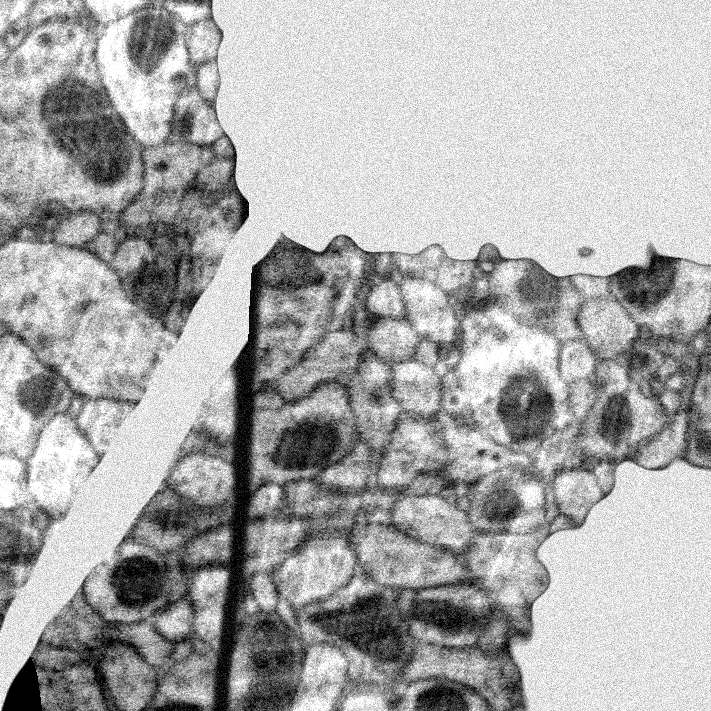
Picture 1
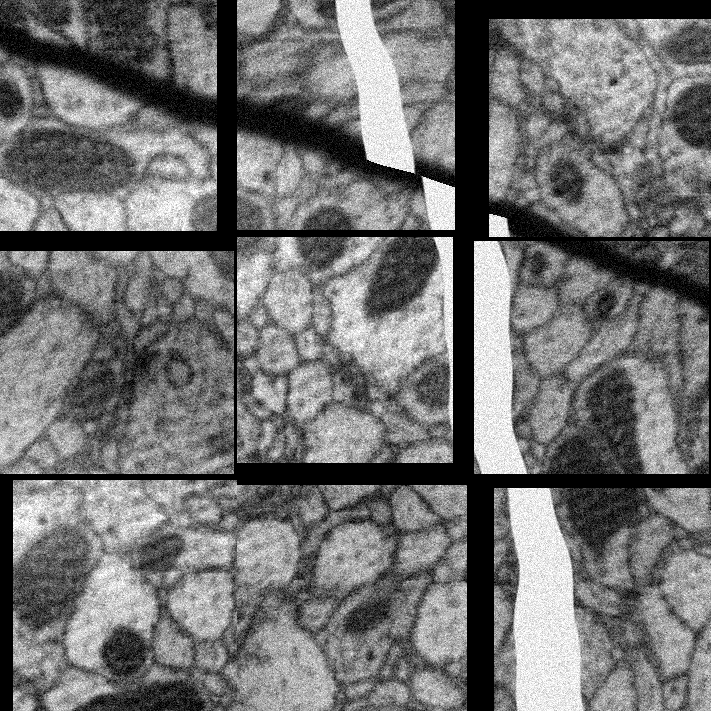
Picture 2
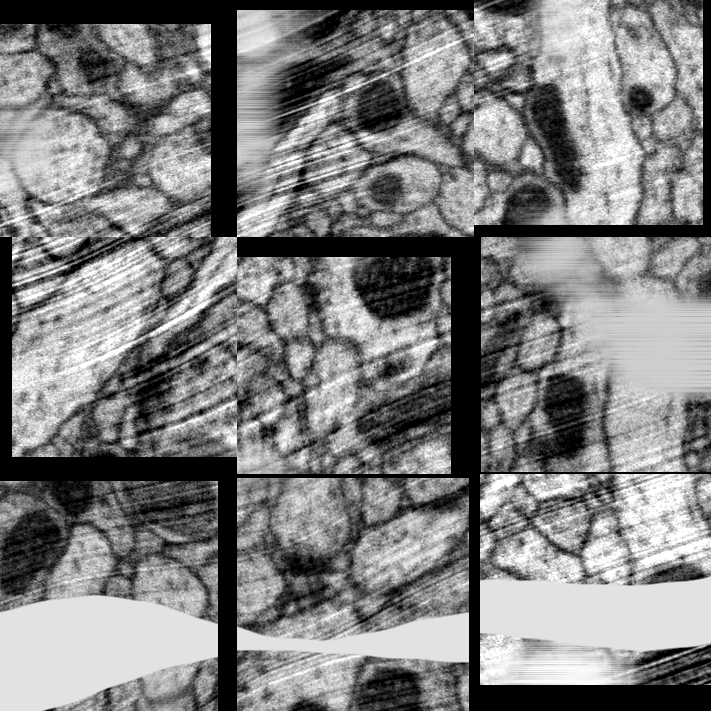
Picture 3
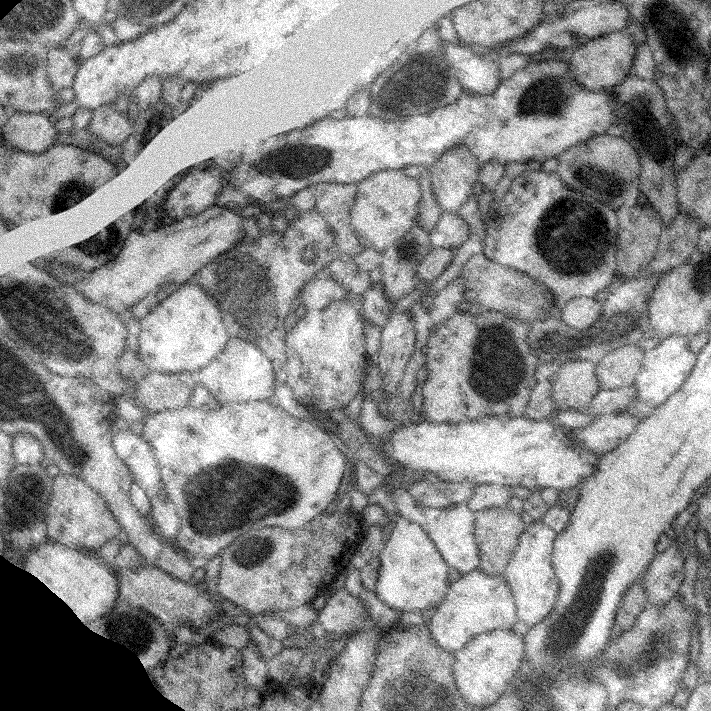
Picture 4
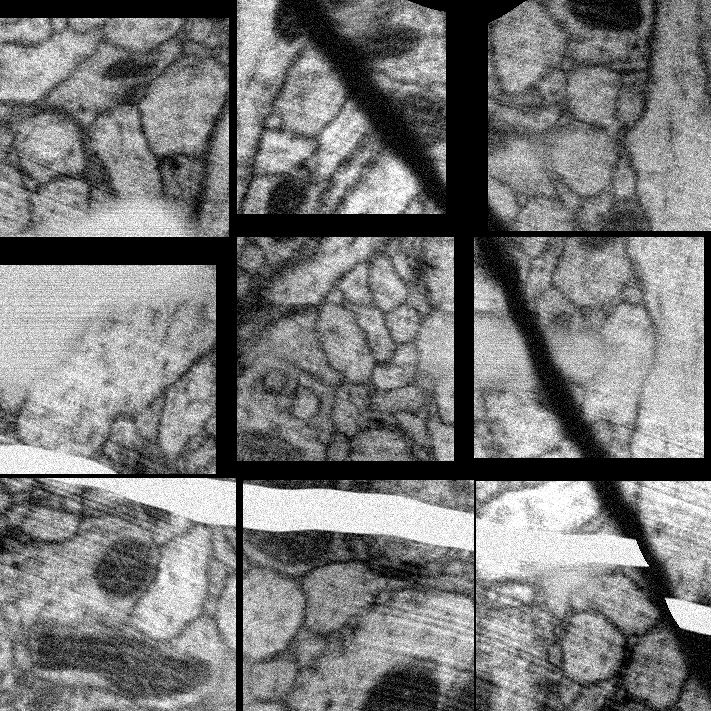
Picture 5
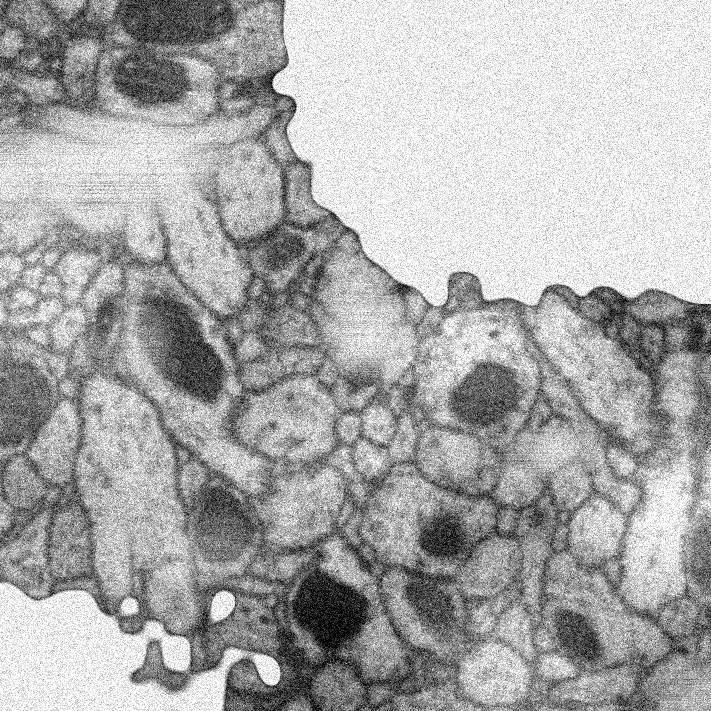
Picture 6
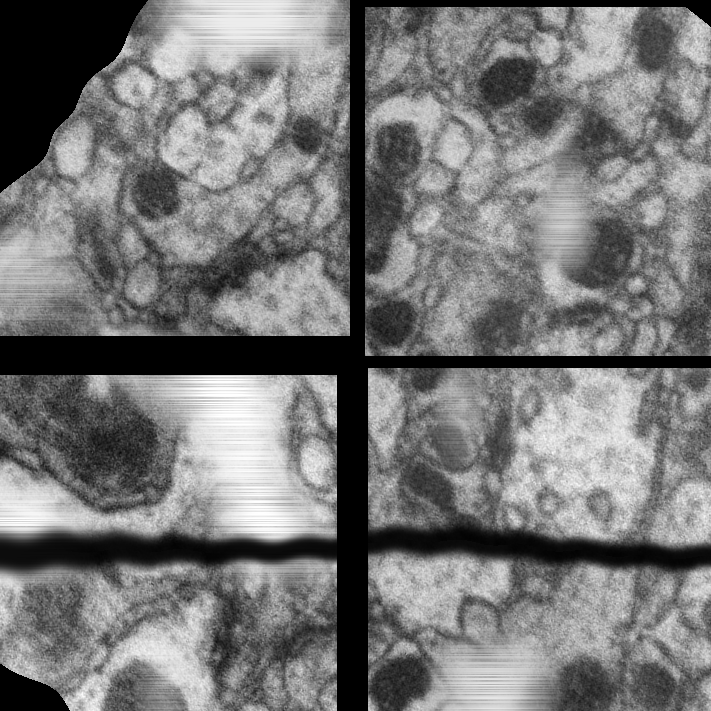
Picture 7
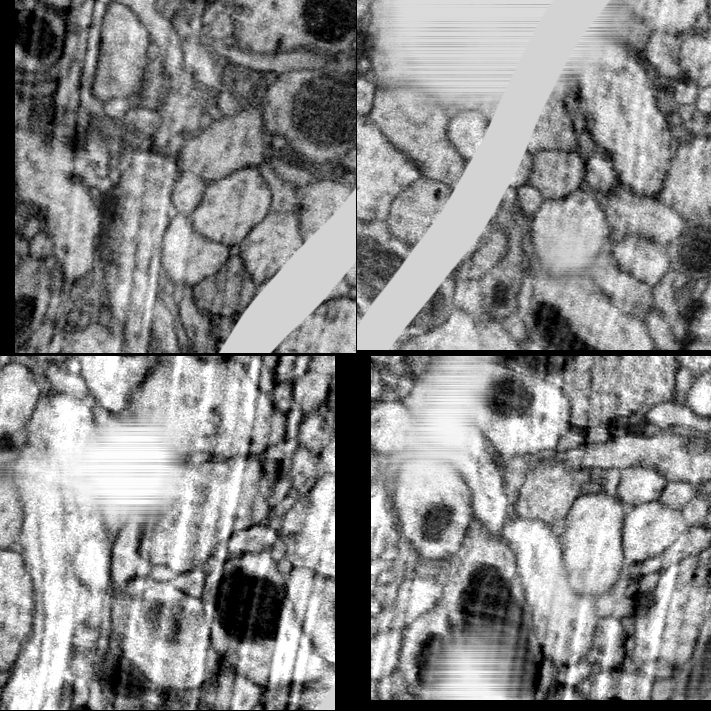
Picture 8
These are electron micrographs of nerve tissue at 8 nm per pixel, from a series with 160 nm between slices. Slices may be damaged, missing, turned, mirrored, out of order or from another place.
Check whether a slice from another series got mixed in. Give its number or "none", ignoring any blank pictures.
7

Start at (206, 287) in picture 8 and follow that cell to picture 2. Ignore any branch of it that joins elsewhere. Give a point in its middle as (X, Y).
(652, 536)

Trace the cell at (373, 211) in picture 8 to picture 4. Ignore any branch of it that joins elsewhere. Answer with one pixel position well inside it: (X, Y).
(563, 239)

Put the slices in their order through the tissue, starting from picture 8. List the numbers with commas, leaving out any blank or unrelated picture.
8, 6, 4, 5, 3, 1, 2

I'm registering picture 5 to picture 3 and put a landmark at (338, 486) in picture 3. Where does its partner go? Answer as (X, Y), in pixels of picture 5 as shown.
(420, 452)

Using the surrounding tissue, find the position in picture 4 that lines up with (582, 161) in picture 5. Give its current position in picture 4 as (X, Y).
(699, 200)

